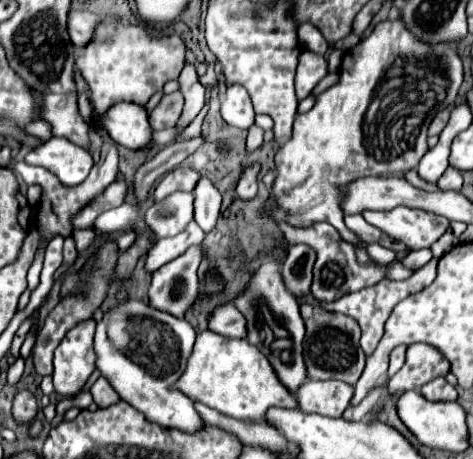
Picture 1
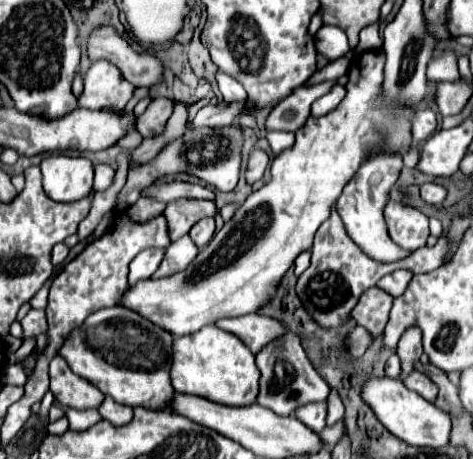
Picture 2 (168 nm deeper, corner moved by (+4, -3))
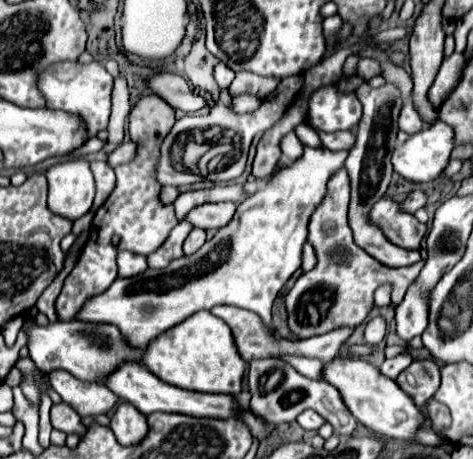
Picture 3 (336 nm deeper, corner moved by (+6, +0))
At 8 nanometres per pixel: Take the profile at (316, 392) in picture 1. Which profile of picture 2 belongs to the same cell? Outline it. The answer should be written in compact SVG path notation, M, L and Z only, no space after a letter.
M309 403L309 405L305 405L305 407L299 407L297 411L295 411L295 417L303 423L303 425L307 425L307 427L311 427L313 431L323 431L323 427L325 427L325 417L327 417L327 405L325 403Z

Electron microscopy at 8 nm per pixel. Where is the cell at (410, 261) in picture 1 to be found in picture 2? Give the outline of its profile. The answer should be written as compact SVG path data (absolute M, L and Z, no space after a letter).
M395 271L395 273L391 273L391 275L387 275L387 277L383 277L379 283L377 283L377 287L379 289L383 289L387 295L391 295L391 297L399 297L403 291L405 291L405 287L409 285L409 281L411 281L411 273L409 271Z

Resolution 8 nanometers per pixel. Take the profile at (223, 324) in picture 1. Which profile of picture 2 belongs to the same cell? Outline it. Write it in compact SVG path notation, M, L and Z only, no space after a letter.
M259 313L219 319L215 325L219 329L225 329L237 335L255 355L263 347L267 347L267 343L271 343L273 339L281 339L285 335L285 327L279 321L259 315Z

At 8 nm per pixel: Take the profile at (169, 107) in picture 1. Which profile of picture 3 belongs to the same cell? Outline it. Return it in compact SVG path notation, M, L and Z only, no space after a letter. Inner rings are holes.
M147 94L133 106L129 114L129 136L139 146L137 158L133 158L129 164L115 166L117 186L111 192L111 196L105 200L105 204L95 212L89 230L89 240L81 248L75 268L65 278L63 290L55 302L59 320L73 320L77 312L83 308L85 300L109 288L109 284L117 278L117 252L129 250L135 254L149 256L167 240L171 228L179 222L173 206L163 206L159 202L161 184L153 180L153 168L159 158L161 140L169 134L173 124L175 124L175 110L169 104L165 104L165 100L161 100L157 94ZM115 234L119 236L117 246L111 244Z

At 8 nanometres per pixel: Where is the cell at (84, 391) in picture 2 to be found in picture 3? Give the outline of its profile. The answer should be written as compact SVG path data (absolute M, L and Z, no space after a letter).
M53 370L47 376L51 382L51 388L81 418L93 416L93 414L107 414L115 408L115 404L119 400L103 384L85 384L83 380L73 380L73 376L69 376L69 372Z

